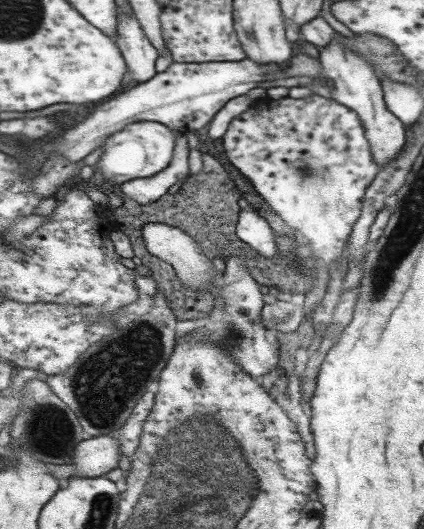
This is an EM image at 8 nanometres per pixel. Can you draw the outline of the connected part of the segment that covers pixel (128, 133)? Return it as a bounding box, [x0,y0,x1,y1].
[95,120,177,186]

